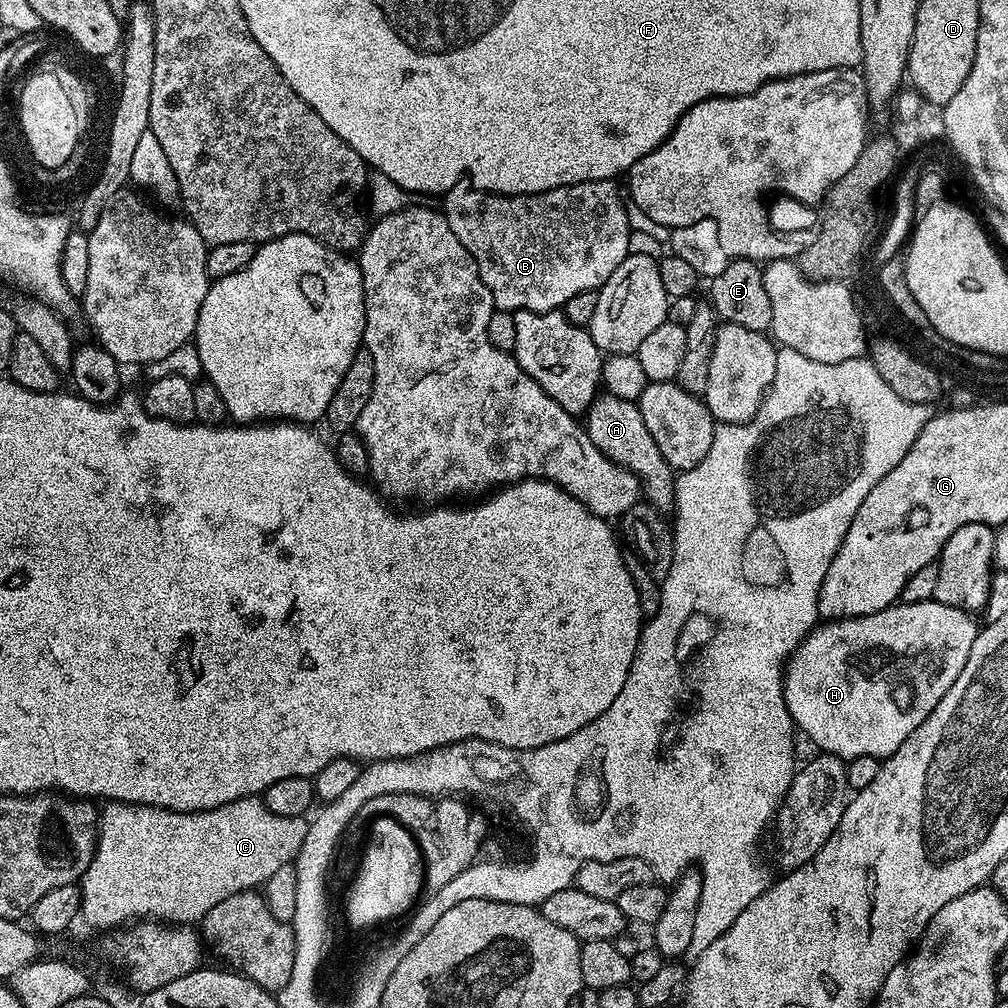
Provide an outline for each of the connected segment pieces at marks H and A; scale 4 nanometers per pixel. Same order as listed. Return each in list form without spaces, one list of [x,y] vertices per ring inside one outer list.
[[[933,598],[926,602],[914,602],[913,604],[897,602],[886,610],[878,610],[874,614],[856,616],[852,620],[829,620],[821,623],[813,628],[807,638],[796,647],[796,651],[789,656],[784,670],[784,697],[786,706],[792,715],[793,725],[799,731],[801,728],[808,735],[809,742],[816,747],[814,749],[821,753],[839,756],[845,762],[859,756],[877,758],[893,756],[898,750],[898,746],[902,746],[902,742],[906,742],[906,738],[910,738],[910,734],[914,734],[914,730],[918,730],[918,726],[922,726],[922,722],[926,722],[926,718],[934,710],[934,706],[938,706],[938,702],[942,702],[946,690],[950,690],[950,686],[954,686],[954,678],[958,678],[958,674],[962,674],[962,666],[966,666],[966,658],[970,658],[970,646],[974,646],[974,638],[978,631],[976,619],[977,617],[973,613],[963,612],[954,606],[946,606]]]
[[[602,392],[592,401],[584,415],[585,432],[604,454],[615,464],[631,470],[641,482],[645,501],[659,512],[671,511],[675,507],[676,483],[674,470],[669,466],[657,442],[643,421],[639,405],[632,400],[618,398]]]

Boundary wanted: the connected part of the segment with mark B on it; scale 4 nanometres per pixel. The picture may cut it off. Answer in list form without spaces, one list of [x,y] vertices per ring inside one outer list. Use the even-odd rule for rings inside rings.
[[[615,179],[591,180],[525,196],[500,196],[472,186],[457,186],[443,197],[442,211],[444,221],[454,230],[454,238],[458,238],[474,258],[478,274],[486,290],[490,290],[497,309],[513,314],[554,312],[563,309],[574,294],[599,290],[630,255],[628,243],[634,236],[628,224],[628,208],[621,185],[619,188],[616,184],[619,183]]]

